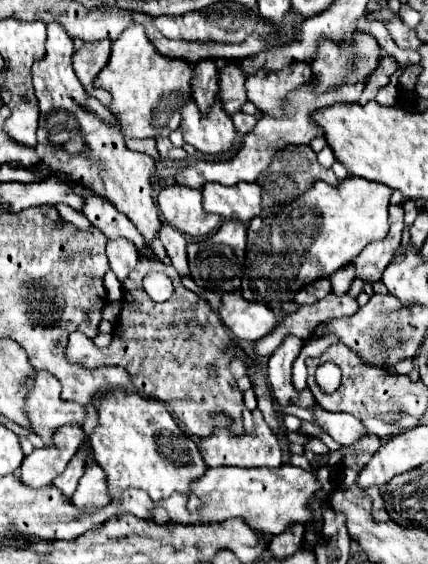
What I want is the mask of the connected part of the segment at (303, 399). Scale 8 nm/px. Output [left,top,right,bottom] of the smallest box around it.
[268,337,316,407]

